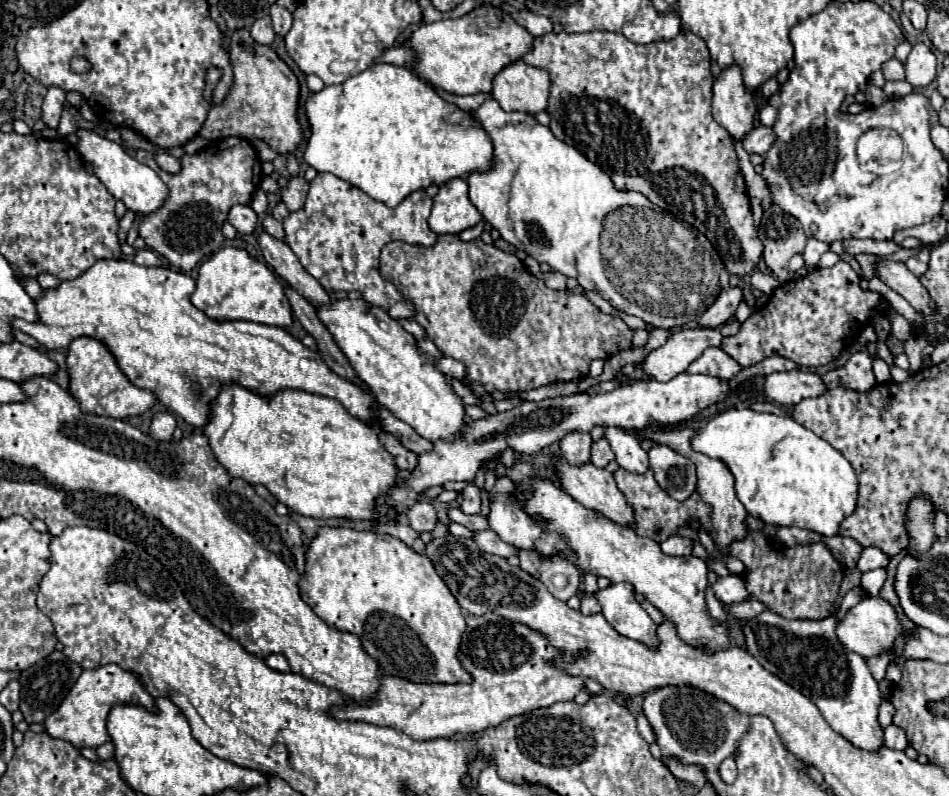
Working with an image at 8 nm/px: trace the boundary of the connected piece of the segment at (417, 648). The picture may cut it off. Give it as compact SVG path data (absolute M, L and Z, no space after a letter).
M320 528L306 554L306 574L300 580L302 600L332 628L356 634L364 650L378 662L382 674L416 684L458 684L472 682L464 670L458 650L466 620L462 608L436 574L432 562L388 534L358 532L354 528Z

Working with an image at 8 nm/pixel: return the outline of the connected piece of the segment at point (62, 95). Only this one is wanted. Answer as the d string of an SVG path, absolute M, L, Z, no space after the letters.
M50 86L44 98L44 106L42 106L42 120L48 124L48 128L58 126L64 102L66 102L66 92L60 90L58 86Z

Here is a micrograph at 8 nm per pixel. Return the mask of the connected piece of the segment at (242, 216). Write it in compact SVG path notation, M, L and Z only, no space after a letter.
M236 204L228 214L228 222L238 230L238 234L254 234L258 228L258 216L250 206Z

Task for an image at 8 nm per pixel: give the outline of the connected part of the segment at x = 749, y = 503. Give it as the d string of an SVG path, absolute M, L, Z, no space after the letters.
M730 408L710 418L694 436L692 448L722 460L734 476L736 496L748 514L764 524L796 526L824 536L838 534L840 522L856 508L858 478L850 462L826 440L792 418Z

